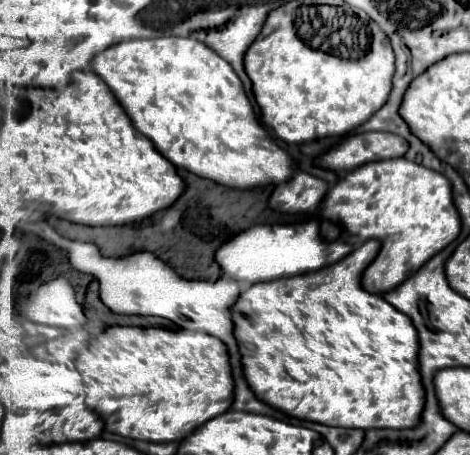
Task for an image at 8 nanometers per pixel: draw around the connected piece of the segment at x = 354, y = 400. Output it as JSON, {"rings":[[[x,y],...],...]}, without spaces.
{"rings":[[[368,240],[362,246],[358,246],[352,254],[348,254],[342,262],[336,262],[334,266],[328,266],[326,270],[320,270],[318,274],[304,274],[298,278],[286,278],[286,280],[274,280],[274,282],[260,282],[250,286],[246,292],[242,292],[232,306],[232,318],[234,318],[234,334],[240,346],[242,354],[242,366],[244,366],[244,376],[268,406],[282,410],[290,414],[292,418],[308,420],[308,422],[318,422],[326,426],[342,426],[342,428],[360,428],[360,430],[370,430],[370,428],[414,428],[422,420],[422,408],[426,404],[426,394],[422,386],[422,376],[418,372],[418,332],[414,330],[414,324],[406,314],[396,310],[392,304],[382,300],[382,296],[374,296],[366,290],[362,290],[362,272],[368,268],[368,264],[378,256],[380,242],[378,240]]]}

